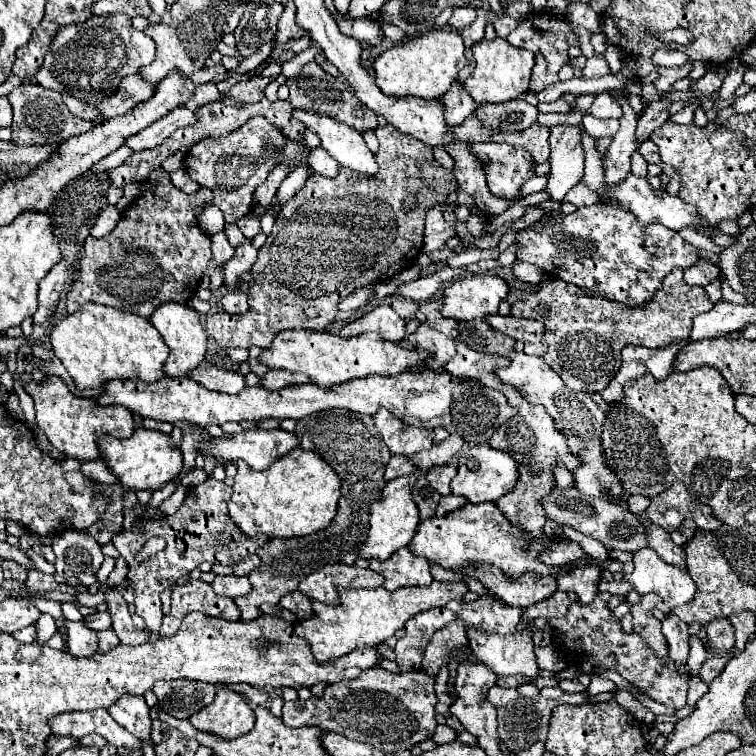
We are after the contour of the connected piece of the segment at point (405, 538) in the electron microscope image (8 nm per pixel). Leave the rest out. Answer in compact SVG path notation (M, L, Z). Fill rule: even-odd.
M414 470L408 476L400 476L396 480L390 480L384 490L380 500L376 500L370 508L370 530L368 530L368 538L364 542L364 546L360 548L360 556L362 558L388 558L390 554L394 554L398 548L404 548L410 544L412 536L416 534L420 516L418 516L418 506L412 498L412 488L416 484L416 480L424 476L422 470Z

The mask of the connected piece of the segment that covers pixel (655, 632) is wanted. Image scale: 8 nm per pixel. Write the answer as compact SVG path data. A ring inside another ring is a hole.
M646 594L638 604L632 606L632 618L634 618L634 632L644 638L644 642L652 648L652 652L660 658L668 656L668 642L664 634L660 632L662 624L652 616L652 608L660 604L660 596Z

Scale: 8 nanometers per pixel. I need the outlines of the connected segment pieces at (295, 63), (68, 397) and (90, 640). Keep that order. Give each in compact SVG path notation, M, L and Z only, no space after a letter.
M318 45L296 54L291 60L282 64L282 73L287 78L297 76L302 71L304 65L312 61L318 54L323 54L322 48Z
M60 378L50 380L46 390L46 398L34 398L36 424L48 436L50 444L64 452L68 458L76 458L82 462L98 460L102 458L98 448L100 436L110 434L114 438L130 438L130 434L134 432L134 416L124 406L98 406L90 398L78 398Z
M64 622L66 634L68 634L68 650L74 656L90 656L96 652L98 648L98 630L88 630L88 626L84 626L84 622Z

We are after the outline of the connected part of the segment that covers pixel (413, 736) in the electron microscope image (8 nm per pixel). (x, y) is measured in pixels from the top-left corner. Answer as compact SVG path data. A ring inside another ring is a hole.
M384 668L364 670L360 678L352 682L336 682L336 686L326 686L324 696L284 702L282 720L290 728L300 726L320 726L324 730L342 734L350 740L370 744L382 752L410 750L412 746L432 738L436 730L434 720L436 692L434 678L424 670L412 672L388 672Z

